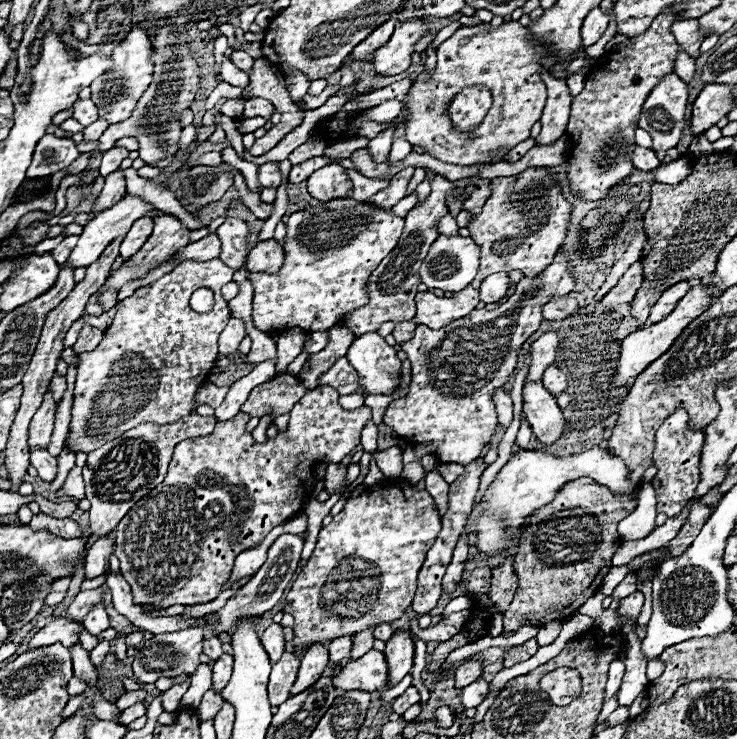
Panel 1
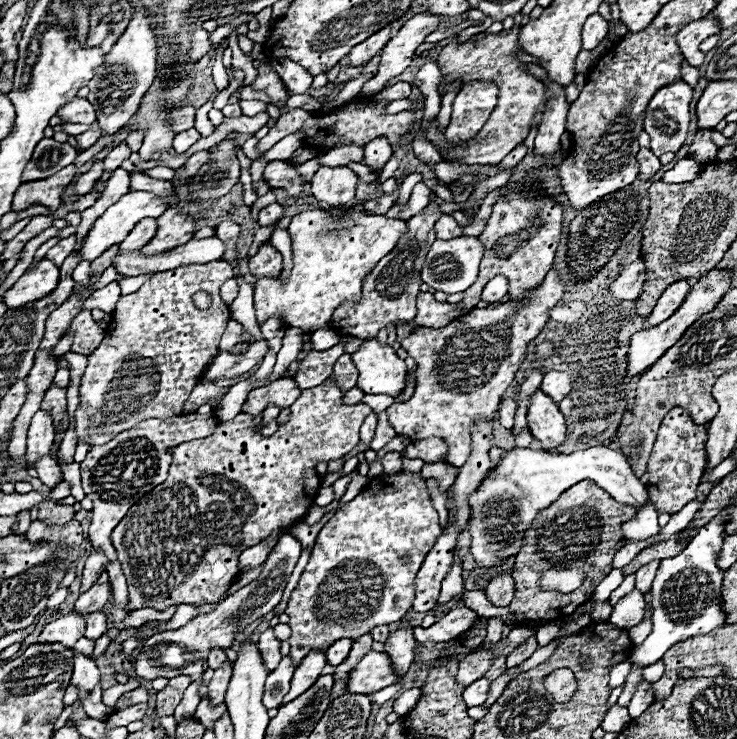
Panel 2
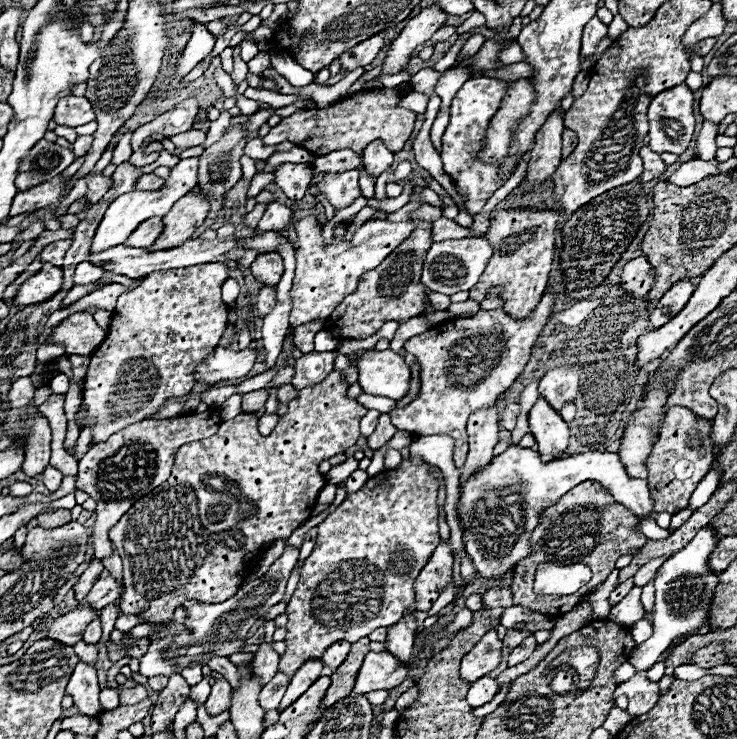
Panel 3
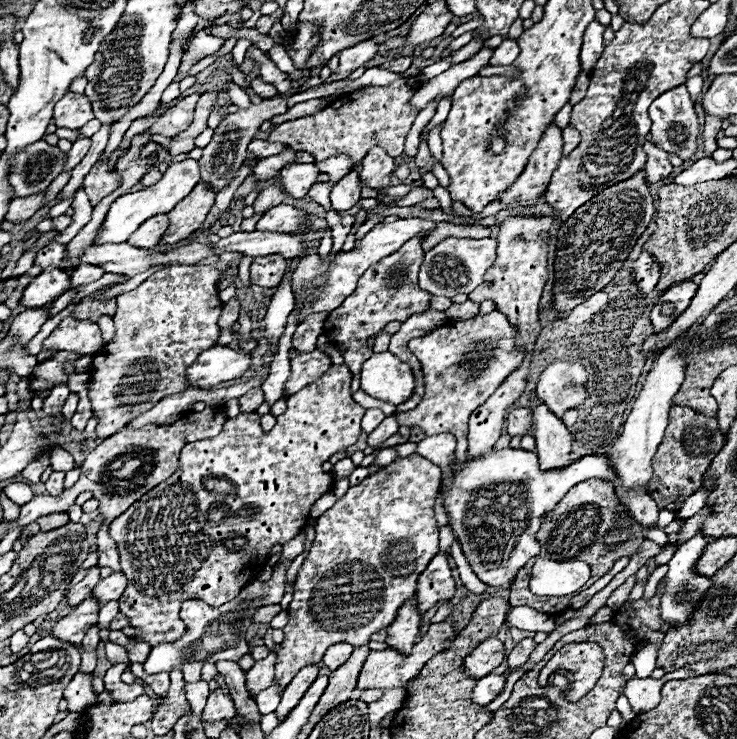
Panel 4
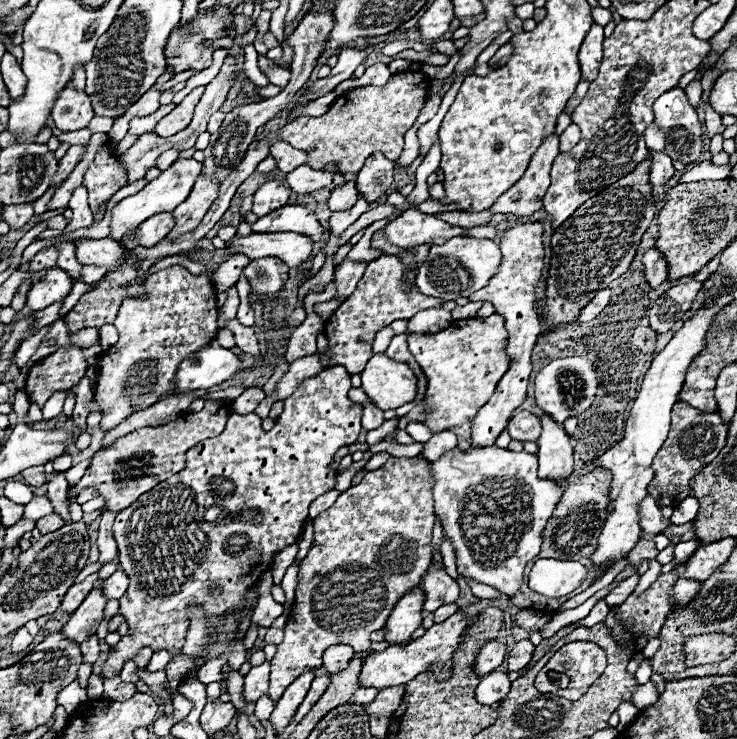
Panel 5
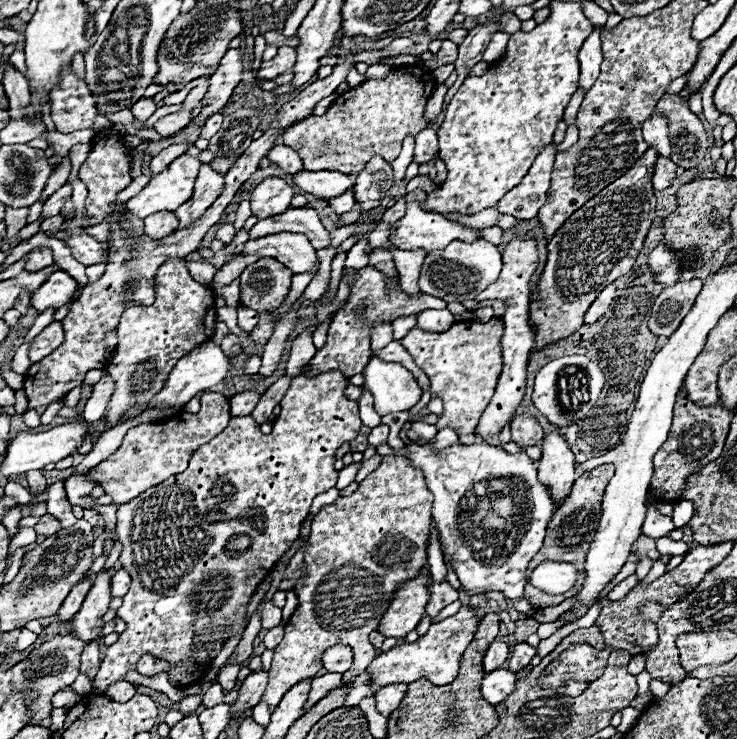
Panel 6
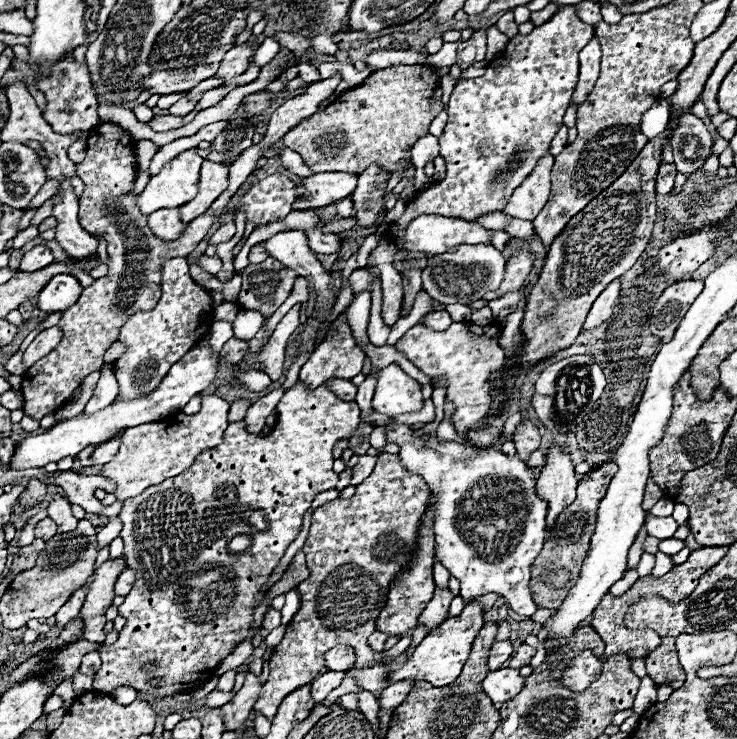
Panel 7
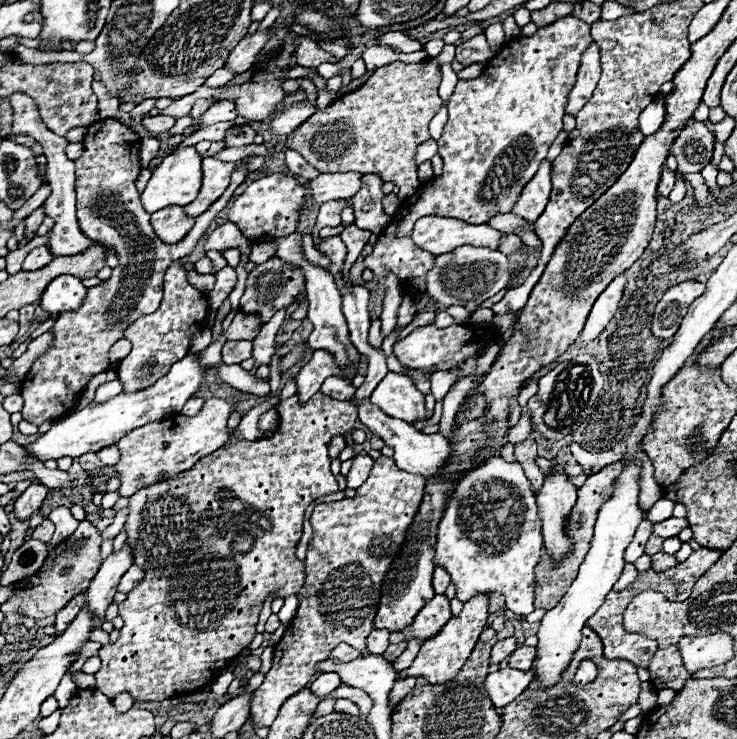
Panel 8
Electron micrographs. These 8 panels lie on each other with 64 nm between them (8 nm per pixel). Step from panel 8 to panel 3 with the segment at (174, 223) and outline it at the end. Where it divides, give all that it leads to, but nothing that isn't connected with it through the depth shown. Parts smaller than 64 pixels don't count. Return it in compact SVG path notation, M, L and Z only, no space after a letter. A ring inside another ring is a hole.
M152 218L152 220L144 220L144 224L140 224L130 238L124 242L126 246L132 248L150 248L156 242L156 236L160 236L162 226L160 226L160 218Z

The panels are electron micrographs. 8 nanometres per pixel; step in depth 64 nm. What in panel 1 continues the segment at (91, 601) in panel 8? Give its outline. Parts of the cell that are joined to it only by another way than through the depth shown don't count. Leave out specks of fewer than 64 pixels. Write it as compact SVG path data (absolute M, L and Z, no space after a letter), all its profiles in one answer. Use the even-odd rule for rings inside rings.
M64 618L52 620L52 622L48 622L44 628L40 628L40 630L28 640L28 650L32 650L32 648L42 648L42 646L56 644L56 642L62 642L66 648L70 648L70 646L74 646L74 644L78 642L80 630L82 630L82 624L80 624L80 622L64 620Z

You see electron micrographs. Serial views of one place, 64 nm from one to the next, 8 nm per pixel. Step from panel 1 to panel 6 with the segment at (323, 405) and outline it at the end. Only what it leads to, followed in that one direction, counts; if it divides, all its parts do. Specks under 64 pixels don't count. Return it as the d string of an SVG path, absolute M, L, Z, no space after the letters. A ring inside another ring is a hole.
M330 370L316 378L296 376L288 394L282 398L282 412L274 420L270 434L262 434L252 416L230 418L230 424L222 434L212 438L208 444L202 444L192 454L186 472L164 480L164 484L158 484L156 488L148 488L148 492L142 492L136 500L118 508L116 538L122 544L118 562L130 572L132 584L118 608L118 618L126 622L126 630L120 634L116 644L108 646L98 674L94 676L96 688L104 690L108 684L124 680L128 664L134 666L142 654L160 656L170 664L198 658L198 666L184 664L168 672L170 684L176 688L194 684L202 678L206 668L204 664L208 664L223 648L219 641L220 632L229 627L228 638L231 638L244 631L248 623L245 616L250 596L274 568L278 558L298 538L312 500L336 486L338 472L334 470L334 452L344 442L352 442L358 436L362 426L358 402L344 396L346 386L348 378L340 370ZM238 534L248 534L248 548L228 550L228 542ZM194 632L210 632L207 636L208 649L196 652L192 648Z

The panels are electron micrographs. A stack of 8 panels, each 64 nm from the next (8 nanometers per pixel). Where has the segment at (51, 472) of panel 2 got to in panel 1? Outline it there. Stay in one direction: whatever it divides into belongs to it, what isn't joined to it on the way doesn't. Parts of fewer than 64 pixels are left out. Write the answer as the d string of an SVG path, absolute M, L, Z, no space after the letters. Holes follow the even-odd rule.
M30 450L30 462L38 470L38 476L44 482L52 482L56 478L56 458L48 454L48 450Z

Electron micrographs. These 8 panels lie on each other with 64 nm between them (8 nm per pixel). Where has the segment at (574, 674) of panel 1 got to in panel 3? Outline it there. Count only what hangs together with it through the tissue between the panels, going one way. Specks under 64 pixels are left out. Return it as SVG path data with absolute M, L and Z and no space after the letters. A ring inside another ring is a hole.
M558 670L558 672L554 674L554 678L550 680L550 688L552 688L556 694L560 694L560 696L572 692L572 690L574 690L574 680L572 680L570 672Z

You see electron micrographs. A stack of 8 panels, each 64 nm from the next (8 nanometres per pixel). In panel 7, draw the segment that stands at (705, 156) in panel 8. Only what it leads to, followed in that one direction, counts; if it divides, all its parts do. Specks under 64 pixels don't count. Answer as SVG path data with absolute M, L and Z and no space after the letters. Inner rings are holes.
M690 112L678 116L678 126L672 130L670 144L674 150L674 164L678 172L690 174L698 170L712 150L712 134L700 118Z

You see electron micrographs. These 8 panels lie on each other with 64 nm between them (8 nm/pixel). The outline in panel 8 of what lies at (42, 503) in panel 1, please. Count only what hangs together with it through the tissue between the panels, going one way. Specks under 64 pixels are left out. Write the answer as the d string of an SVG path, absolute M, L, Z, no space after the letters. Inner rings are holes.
M46 518L36 530L34 530L34 534L32 534L32 538L36 538L36 540L42 540L42 542L50 542L50 538L52 538L52 534L54 534L54 524Z

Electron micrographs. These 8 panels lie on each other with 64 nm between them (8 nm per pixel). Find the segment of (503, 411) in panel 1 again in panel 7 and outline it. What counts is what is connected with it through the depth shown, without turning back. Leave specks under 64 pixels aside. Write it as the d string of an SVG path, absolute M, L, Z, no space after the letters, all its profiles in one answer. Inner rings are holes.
M520 420L514 434L512 434L512 442L516 444L516 454L522 460L528 460L532 450L538 450L540 446L540 430L532 420Z

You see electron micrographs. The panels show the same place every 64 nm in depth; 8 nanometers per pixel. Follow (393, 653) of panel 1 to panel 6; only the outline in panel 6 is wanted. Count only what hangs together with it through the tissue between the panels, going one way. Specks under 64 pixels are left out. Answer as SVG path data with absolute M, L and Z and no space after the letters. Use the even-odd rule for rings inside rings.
M424 568L416 580L410 580L402 584L400 590L396 590L396 596L388 612L384 614L384 620L380 622L378 630L386 638L396 640L404 638L420 624L426 602L428 602L428 568Z

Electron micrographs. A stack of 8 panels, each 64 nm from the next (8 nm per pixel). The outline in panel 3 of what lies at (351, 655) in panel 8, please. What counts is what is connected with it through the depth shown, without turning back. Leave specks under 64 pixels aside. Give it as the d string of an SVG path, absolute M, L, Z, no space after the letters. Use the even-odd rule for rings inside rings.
M340 640L340 642L332 644L332 646L322 654L322 660L324 660L326 666L330 666L330 668L334 670L334 668L338 668L338 666L344 662L344 658L348 656L348 652L350 652L350 642Z

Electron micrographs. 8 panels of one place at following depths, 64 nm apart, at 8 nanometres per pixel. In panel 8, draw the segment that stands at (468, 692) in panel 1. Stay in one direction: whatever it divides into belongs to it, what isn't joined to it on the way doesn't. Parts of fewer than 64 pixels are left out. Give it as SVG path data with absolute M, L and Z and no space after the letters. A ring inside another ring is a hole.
M502 668L486 676L484 688L488 690L496 708L504 708L516 696L520 696L532 680L532 672L522 672L514 668Z

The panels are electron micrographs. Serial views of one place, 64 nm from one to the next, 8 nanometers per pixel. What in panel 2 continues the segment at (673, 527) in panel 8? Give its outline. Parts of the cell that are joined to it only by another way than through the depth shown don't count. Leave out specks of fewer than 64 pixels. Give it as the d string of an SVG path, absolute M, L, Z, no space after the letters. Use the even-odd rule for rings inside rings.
M592 446L586 450L576 450L568 456L566 454L552 454L552 452L544 452L544 450L512 448L506 452L506 456L500 458L500 464L490 474L490 478L484 478L482 484L478 486L478 490L470 496L470 510L472 512L470 512L468 532L472 536L470 552L474 554L476 562L482 568L490 568L490 566L498 566L502 560L506 560L510 556L516 556L520 552L520 546L522 546L522 534L524 534L524 530L530 528L536 512L548 508L548 504L552 504L552 500L556 500L556 496L560 496L560 492L568 490L572 484L576 484L580 480L596 482L600 488L610 492L610 496L614 500L620 500L620 504L632 504L632 506L640 508L640 504L644 504L644 500L648 498L646 484L642 484L634 476L624 454L618 450L612 450L608 446Z

